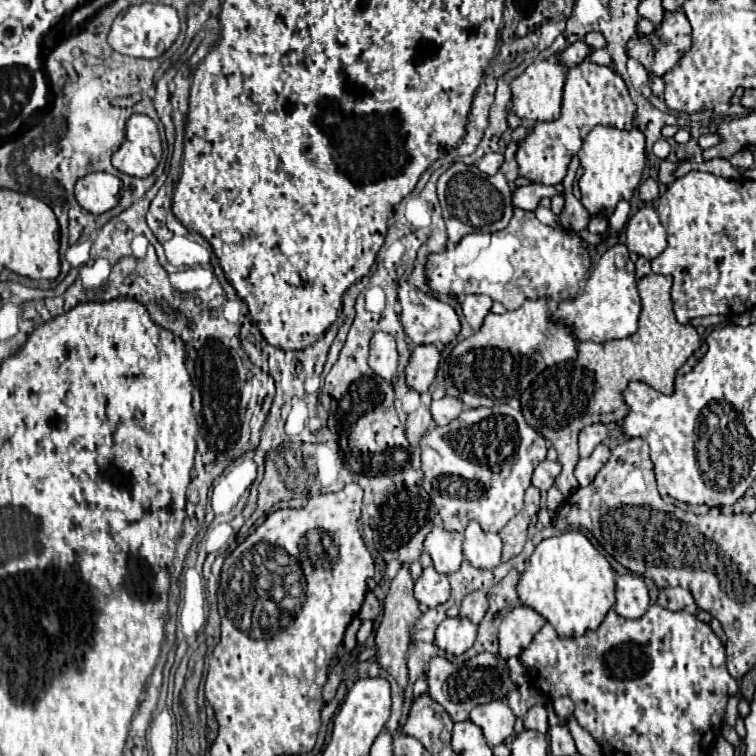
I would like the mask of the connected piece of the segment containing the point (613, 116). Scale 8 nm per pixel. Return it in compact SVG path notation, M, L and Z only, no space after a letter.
M585 60L583 64L569 68L567 72L561 116L555 122L543 122L543 124L537 122L533 132L521 142L515 154L519 174L531 182L557 186L563 182L567 166L571 158L579 152L589 130L593 130L597 124L613 126L619 130L631 130L633 118L635 118L635 104L621 76L607 66L599 66L593 64L591 60Z

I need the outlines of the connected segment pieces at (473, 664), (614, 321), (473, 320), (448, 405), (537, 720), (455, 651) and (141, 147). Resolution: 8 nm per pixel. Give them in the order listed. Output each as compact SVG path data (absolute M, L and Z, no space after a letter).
M481 652L469 660L451 658L451 656L435 656L429 662L427 682L429 682L431 698L449 712L453 722L469 720L469 714L475 706L507 698L509 692L515 690L507 662L503 662L499 656L491 652Z
M615 244L609 248L599 264L593 268L591 278L587 280L583 294L573 300L565 300L553 312L555 320L567 322L573 326L577 340L591 340L591 342L607 342L607 340L621 340L637 332L637 320L641 314L641 296L637 292L637 278L635 266L627 260L625 268L615 266L615 256L627 256L627 248L623 244Z
M471 294L471 296L467 296L463 300L463 304L461 304L463 316L465 316L465 320L469 322L469 326L475 332L481 328L483 318L491 312L491 306L493 306L493 300L487 298L487 296L475 296L475 294Z
M445 396L441 400L435 400L431 404L431 416L439 426L445 426L449 422L453 422L461 412L463 412L463 402L459 398L453 396Z
M533 706L525 716L523 716L525 728L527 730L537 730L547 736L549 732L549 720L547 720L547 708L545 706Z
M445 618L435 630L435 644L451 656L461 656L473 646L477 638L477 624L469 618Z
M133 114L127 122L127 138L115 152L113 166L135 178L151 176L161 160L161 138L149 116Z

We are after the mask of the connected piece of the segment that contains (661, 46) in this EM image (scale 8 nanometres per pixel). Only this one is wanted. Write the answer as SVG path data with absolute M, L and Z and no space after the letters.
M683 10L665 12L663 22L651 38L635 36L629 42L629 54L637 58L647 72L663 76L691 48L691 24Z

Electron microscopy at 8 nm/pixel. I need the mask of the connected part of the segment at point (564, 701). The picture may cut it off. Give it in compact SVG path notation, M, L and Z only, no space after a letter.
M567 696L553 700L553 710L555 710L555 714L557 714L561 720L569 720L569 718L573 716L573 708L575 708L575 704L573 704L573 700L567 698Z

